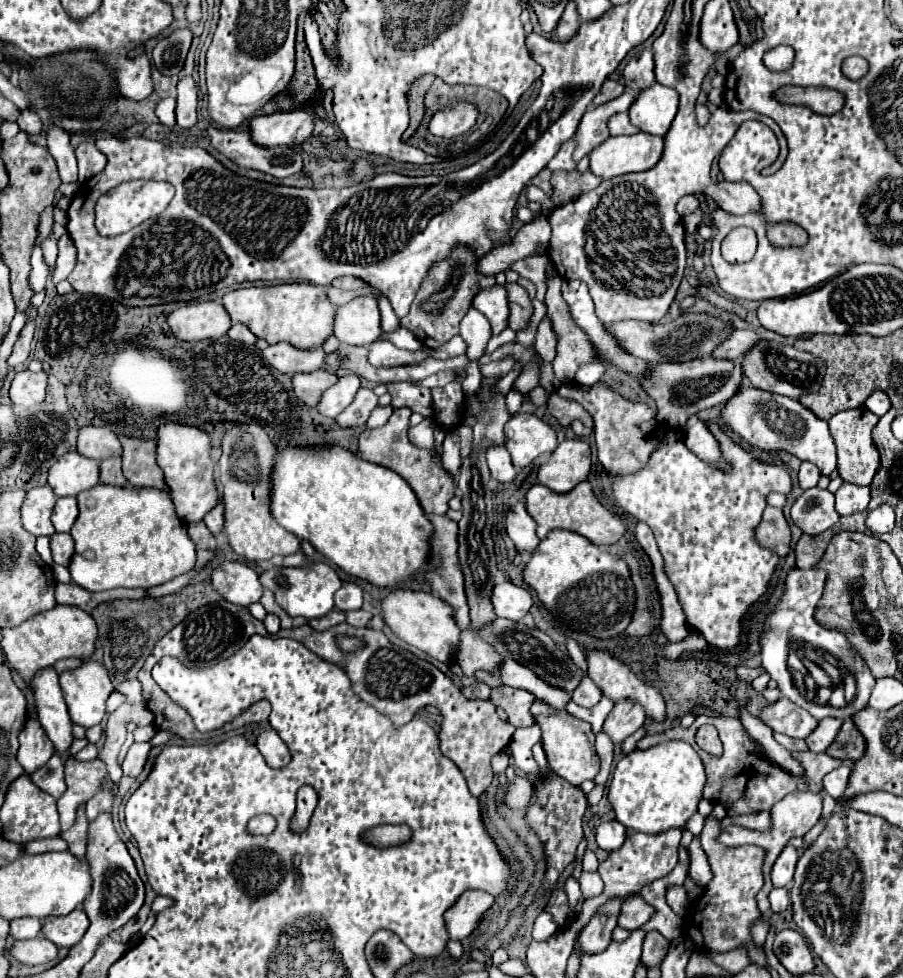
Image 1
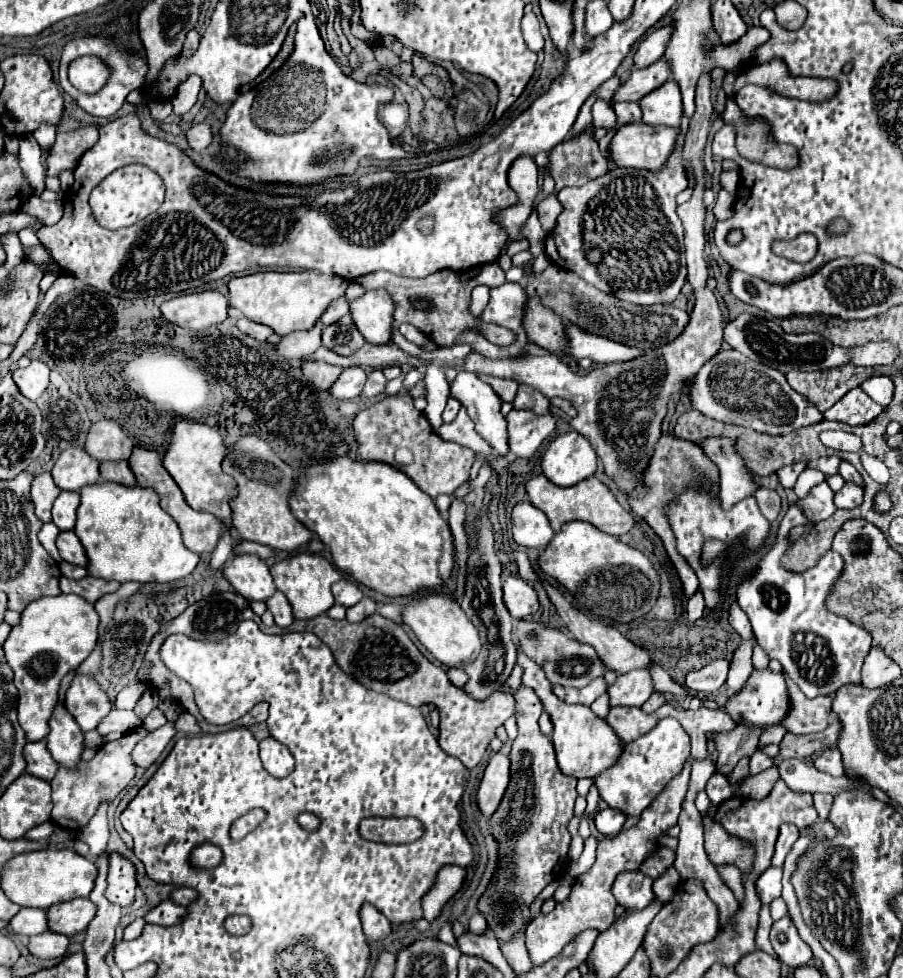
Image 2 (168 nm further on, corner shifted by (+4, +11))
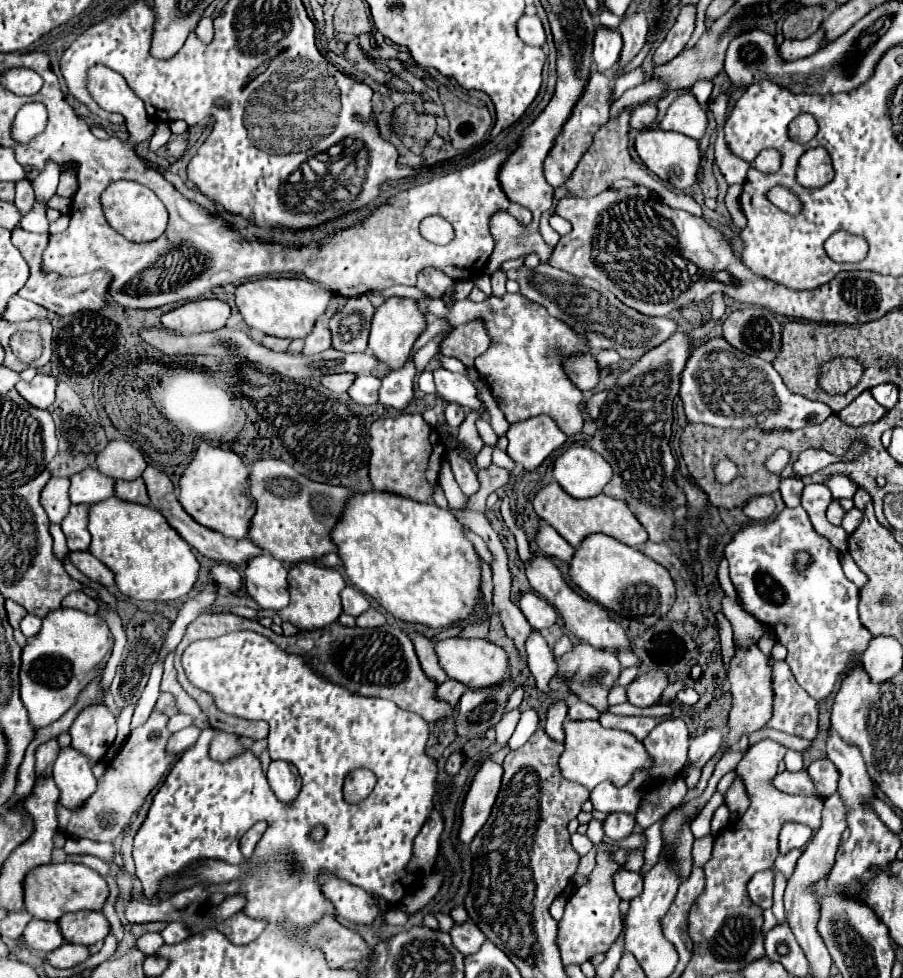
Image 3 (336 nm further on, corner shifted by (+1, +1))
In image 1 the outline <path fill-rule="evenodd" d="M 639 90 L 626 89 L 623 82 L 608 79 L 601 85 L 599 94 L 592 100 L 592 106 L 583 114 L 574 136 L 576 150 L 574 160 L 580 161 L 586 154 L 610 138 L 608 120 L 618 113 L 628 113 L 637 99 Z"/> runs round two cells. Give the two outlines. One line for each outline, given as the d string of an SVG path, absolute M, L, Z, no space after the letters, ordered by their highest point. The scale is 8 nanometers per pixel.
M608 79L601 85L599 94L593 98L592 106L597 107L601 104L605 104L605 102L610 102L610 100L614 100L614 98L621 96L625 90L626 87L623 82Z
M626 89L618 98L605 102L600 106L590 106L583 114L577 133L574 136L576 150L574 160L580 161L586 154L610 138L608 120L618 113L628 113L637 99L639 90Z

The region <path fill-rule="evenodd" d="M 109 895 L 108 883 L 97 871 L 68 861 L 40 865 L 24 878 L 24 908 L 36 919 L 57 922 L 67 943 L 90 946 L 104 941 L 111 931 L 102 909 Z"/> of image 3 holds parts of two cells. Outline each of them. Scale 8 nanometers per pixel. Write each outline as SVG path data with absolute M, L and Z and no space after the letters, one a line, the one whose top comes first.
M68 861L40 865L24 878L24 908L43 921L57 922L63 915L77 911L103 911L109 895L108 883L97 871Z
M77 911L63 915L57 921L65 942L85 946L104 941L111 931L103 911Z

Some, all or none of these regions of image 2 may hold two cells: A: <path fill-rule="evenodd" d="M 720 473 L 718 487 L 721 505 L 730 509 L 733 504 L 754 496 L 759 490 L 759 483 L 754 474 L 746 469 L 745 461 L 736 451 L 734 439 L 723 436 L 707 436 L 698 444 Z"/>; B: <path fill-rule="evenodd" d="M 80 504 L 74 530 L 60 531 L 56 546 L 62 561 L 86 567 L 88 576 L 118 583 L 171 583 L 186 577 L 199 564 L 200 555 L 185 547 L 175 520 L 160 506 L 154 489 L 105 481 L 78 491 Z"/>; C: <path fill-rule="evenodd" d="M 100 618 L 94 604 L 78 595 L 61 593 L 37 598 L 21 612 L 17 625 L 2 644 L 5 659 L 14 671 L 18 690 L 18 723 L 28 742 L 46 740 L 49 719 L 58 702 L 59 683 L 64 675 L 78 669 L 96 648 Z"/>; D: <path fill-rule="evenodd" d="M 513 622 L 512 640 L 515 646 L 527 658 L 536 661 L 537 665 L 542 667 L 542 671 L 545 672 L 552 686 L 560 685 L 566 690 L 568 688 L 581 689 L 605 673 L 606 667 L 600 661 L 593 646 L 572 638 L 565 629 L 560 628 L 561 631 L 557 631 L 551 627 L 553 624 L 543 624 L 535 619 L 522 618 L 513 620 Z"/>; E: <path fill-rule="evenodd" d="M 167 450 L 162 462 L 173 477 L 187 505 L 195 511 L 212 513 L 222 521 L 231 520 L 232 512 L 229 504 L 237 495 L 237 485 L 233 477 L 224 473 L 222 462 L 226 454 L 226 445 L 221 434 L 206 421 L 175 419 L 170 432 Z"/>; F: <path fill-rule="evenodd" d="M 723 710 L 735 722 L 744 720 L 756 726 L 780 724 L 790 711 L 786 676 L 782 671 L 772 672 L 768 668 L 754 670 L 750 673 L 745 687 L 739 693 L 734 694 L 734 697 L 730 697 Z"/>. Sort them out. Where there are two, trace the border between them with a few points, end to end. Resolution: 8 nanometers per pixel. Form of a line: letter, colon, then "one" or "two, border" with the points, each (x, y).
A: one
B: two, border (74, 530), (80, 544), (84, 548), (86, 566)
C: one
D: one
E: one
F: one

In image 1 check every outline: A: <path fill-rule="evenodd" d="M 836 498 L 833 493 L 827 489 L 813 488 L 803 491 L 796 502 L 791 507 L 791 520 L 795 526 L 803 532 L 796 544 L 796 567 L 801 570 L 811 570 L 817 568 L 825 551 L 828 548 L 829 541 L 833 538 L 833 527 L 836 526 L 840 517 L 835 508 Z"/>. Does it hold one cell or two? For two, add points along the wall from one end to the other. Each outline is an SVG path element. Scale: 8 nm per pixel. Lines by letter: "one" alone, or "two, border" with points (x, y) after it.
A: two, border (831, 530), (827, 528), (821, 533), (814, 535), (803, 534)

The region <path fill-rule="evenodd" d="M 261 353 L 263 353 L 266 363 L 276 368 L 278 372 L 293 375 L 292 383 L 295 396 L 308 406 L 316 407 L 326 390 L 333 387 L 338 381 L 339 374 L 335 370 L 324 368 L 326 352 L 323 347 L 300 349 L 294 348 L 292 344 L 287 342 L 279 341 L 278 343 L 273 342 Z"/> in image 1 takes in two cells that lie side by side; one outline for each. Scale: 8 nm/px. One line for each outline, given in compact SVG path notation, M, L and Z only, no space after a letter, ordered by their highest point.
M284 341L273 342L261 353L266 363L276 368L278 372L291 375L320 370L324 367L326 358L323 347L300 349Z
M324 367L315 372L295 374L292 379L295 396L304 404L316 407L326 390L336 384L338 377L335 370Z

